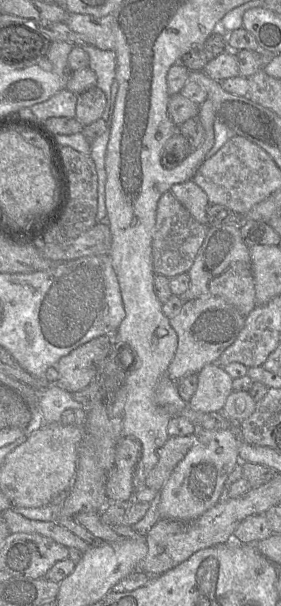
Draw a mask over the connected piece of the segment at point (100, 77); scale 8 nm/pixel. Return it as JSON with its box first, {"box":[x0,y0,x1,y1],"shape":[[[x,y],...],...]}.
{"box":[82,45,117,121],"shape":[[[93,45],[82,46],[89,55],[89,67],[95,72],[97,86],[105,93],[109,101],[107,112],[103,112],[102,118],[106,121],[109,117],[109,110],[113,111],[111,98],[111,86],[116,76],[117,58],[114,50],[102,50]]]}

